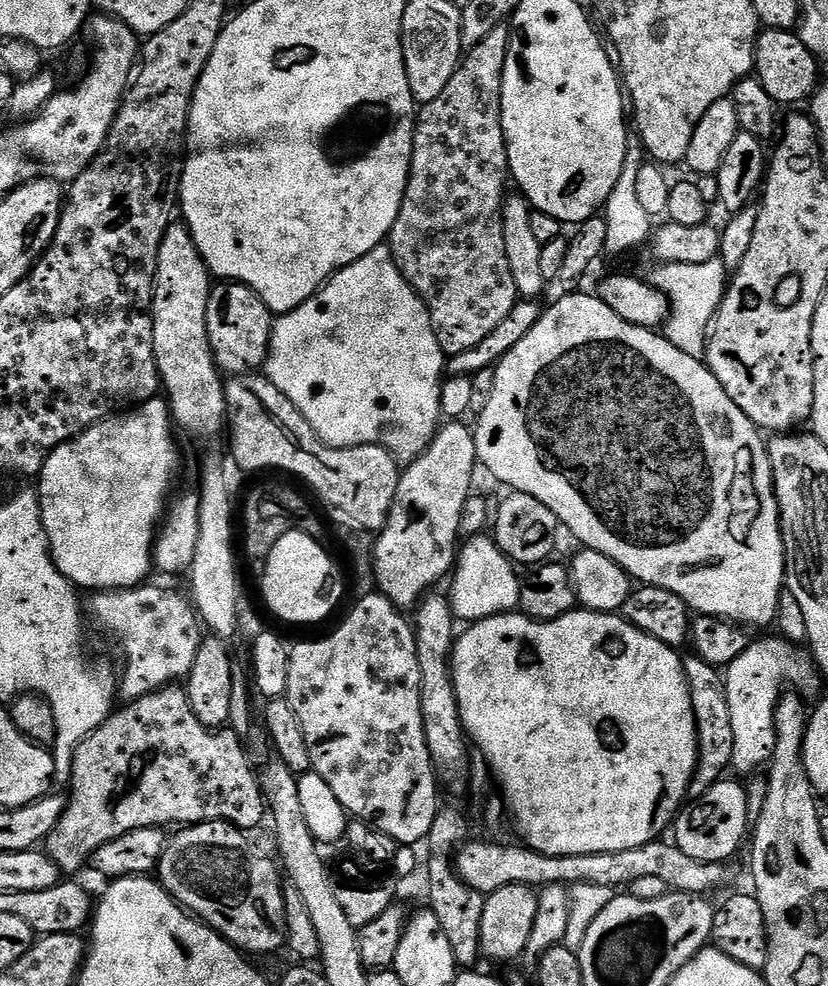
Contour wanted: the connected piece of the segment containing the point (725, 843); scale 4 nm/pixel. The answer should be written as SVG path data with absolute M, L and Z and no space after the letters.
M716 783L706 791L706 794L685 803L674 821L674 829L676 828L674 843L685 854L690 854L690 858L698 858L698 862L731 861L731 856L739 850L743 840L745 843L749 835L745 785L726 783Z

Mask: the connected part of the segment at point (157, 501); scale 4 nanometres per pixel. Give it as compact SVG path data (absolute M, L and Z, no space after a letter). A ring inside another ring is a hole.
M157 398L99 420L44 459L38 477L38 495L48 552L57 570L77 589L135 588L149 579L148 571L154 568L153 545L158 525L165 515L170 500L168 491L176 480L176 467L180 464L172 432L174 421L168 401Z

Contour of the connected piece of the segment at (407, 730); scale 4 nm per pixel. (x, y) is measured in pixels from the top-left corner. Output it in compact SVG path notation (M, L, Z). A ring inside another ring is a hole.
M379 594L364 596L352 608L352 613L333 630L329 636L321 640L308 640L305 644L292 644L288 657L290 658L290 682L286 699L298 714L298 722L302 726L302 734L306 734L306 746L310 750L312 771L317 772L326 780L338 802L349 817L365 822L374 822L382 834L390 834L399 845L416 846L420 840L427 841L430 826L434 826L434 818L438 811L436 804L436 769L432 766L430 750L426 746L426 730L422 726L422 698L420 697L420 675L418 674L418 650L416 649L416 629L410 623L403 611L395 608L386 597Z

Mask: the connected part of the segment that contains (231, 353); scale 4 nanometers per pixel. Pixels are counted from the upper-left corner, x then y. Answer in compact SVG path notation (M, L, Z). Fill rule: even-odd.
M235 282L217 283L206 306L206 330L221 373L228 376L259 373L268 358L273 323L274 314L264 305L262 298L258 298L254 289Z

